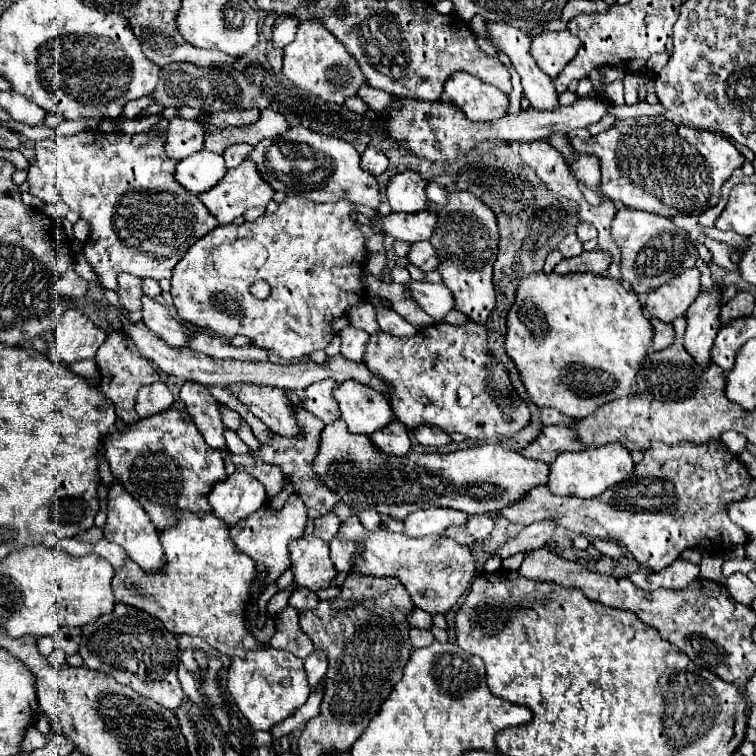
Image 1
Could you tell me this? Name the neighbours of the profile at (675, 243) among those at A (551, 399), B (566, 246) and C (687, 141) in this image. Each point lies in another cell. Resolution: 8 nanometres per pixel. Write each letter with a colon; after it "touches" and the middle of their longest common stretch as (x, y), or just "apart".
A: touches (627, 285)
B: apart
C: touches (645, 211)

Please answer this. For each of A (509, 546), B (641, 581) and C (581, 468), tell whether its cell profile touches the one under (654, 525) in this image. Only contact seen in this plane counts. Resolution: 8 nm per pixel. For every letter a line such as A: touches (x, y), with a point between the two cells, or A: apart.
A: touches (541, 521)
B: touches (661, 570)
C: touches (588, 497)

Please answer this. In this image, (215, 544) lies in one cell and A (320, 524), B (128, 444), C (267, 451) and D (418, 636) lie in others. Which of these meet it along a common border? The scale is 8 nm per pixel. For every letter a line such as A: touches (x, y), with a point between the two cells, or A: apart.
A: apart
B: touches (182, 510)
C: apart
D: apart

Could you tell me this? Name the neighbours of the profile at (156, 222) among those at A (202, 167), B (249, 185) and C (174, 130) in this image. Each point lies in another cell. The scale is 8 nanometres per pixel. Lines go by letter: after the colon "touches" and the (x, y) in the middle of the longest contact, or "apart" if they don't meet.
A: touches (180, 183)
B: touches (206, 209)
C: touches (165, 150)

